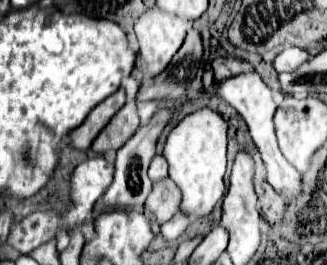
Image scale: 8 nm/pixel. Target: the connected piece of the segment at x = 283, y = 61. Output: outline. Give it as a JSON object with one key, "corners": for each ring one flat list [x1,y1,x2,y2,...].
{"corners":[[287,47,277,55,277,59,273,61,273,67,279,73,285,73,285,71,289,73,291,69,297,69,297,65,303,65,305,61,309,61,309,57,311,55,299,47]]}

